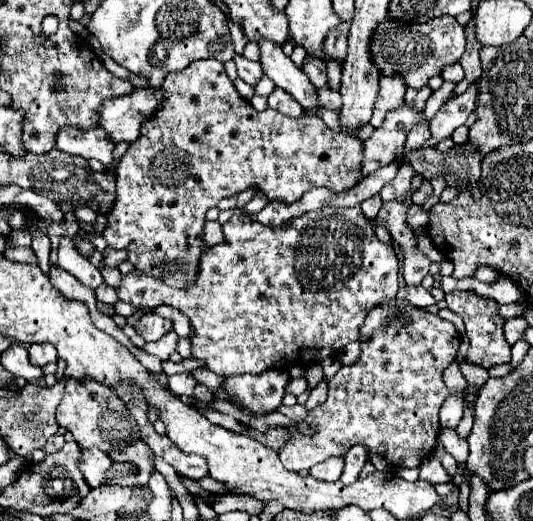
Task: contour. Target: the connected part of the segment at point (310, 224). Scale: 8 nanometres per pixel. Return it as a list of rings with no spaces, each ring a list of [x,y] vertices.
[[[326,207],[326,209],[320,209],[320,211],[306,213],[302,217],[296,217],[296,219],[292,219],[292,221],[280,225],[280,227],[264,227],[260,223],[252,223],[248,219],[248,215],[240,215],[240,217],[232,217],[222,229],[224,229],[226,239],[224,239],[224,243],[210,247],[200,257],[200,273],[198,273],[198,279],[196,279],[194,287],[190,287],[186,291],[172,289],[164,281],[158,281],[158,279],[152,279],[148,275],[142,275],[142,273],[134,271],[132,275],[122,277],[122,287],[116,289],[120,301],[126,301],[126,303],[136,305],[136,307],[152,307],[154,309],[158,305],[170,305],[170,307],[182,311],[190,319],[190,323],[196,331],[196,337],[192,337],[192,357],[204,359],[206,367],[210,371],[214,371],[216,375],[222,375],[222,377],[242,375],[242,373],[260,375],[266,369],[290,369],[294,365],[302,367],[302,363],[304,365],[306,363],[320,363],[324,357],[334,355],[336,351],[344,349],[348,343],[358,341],[358,329],[364,323],[364,315],[372,307],[388,303],[398,293],[398,269],[400,267],[398,267],[398,257],[394,253],[394,247],[388,247],[388,245],[378,241],[378,237],[372,231],[372,221],[362,215],[360,207],[352,207],[352,209],[330,209],[330,207]]]

